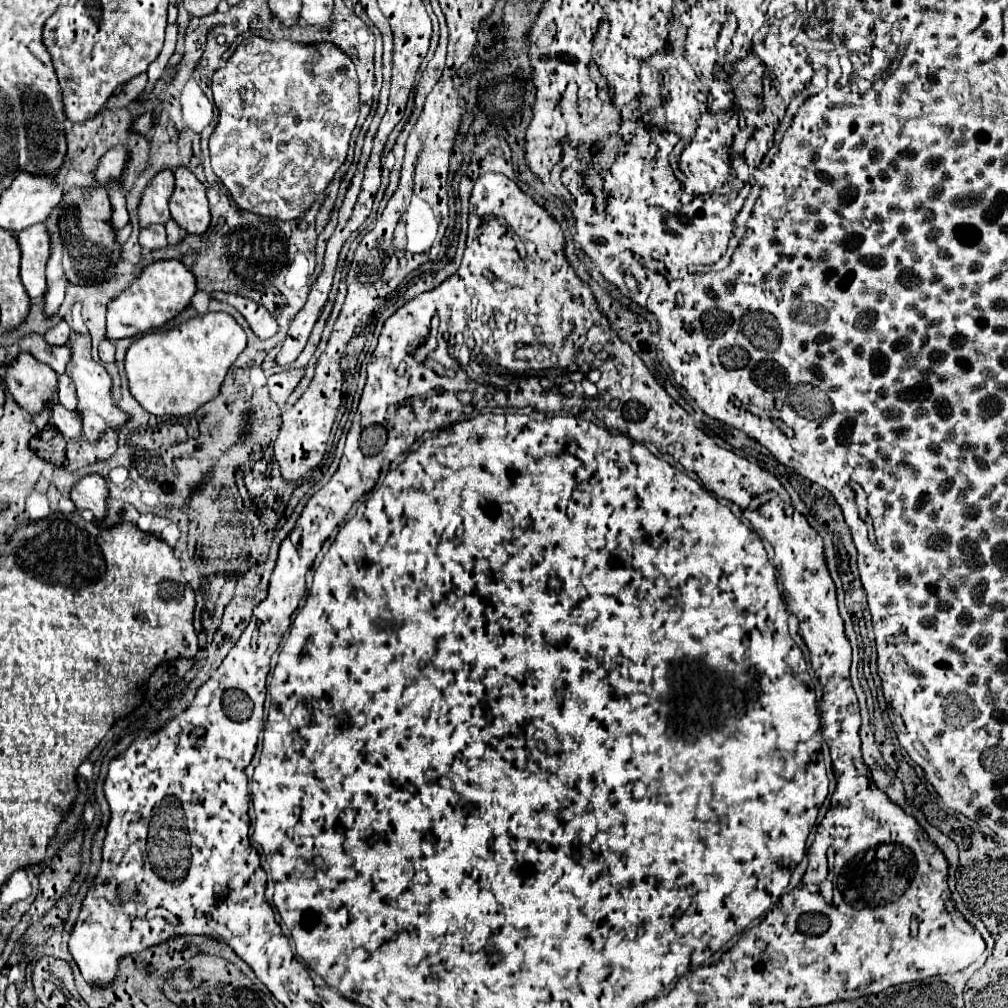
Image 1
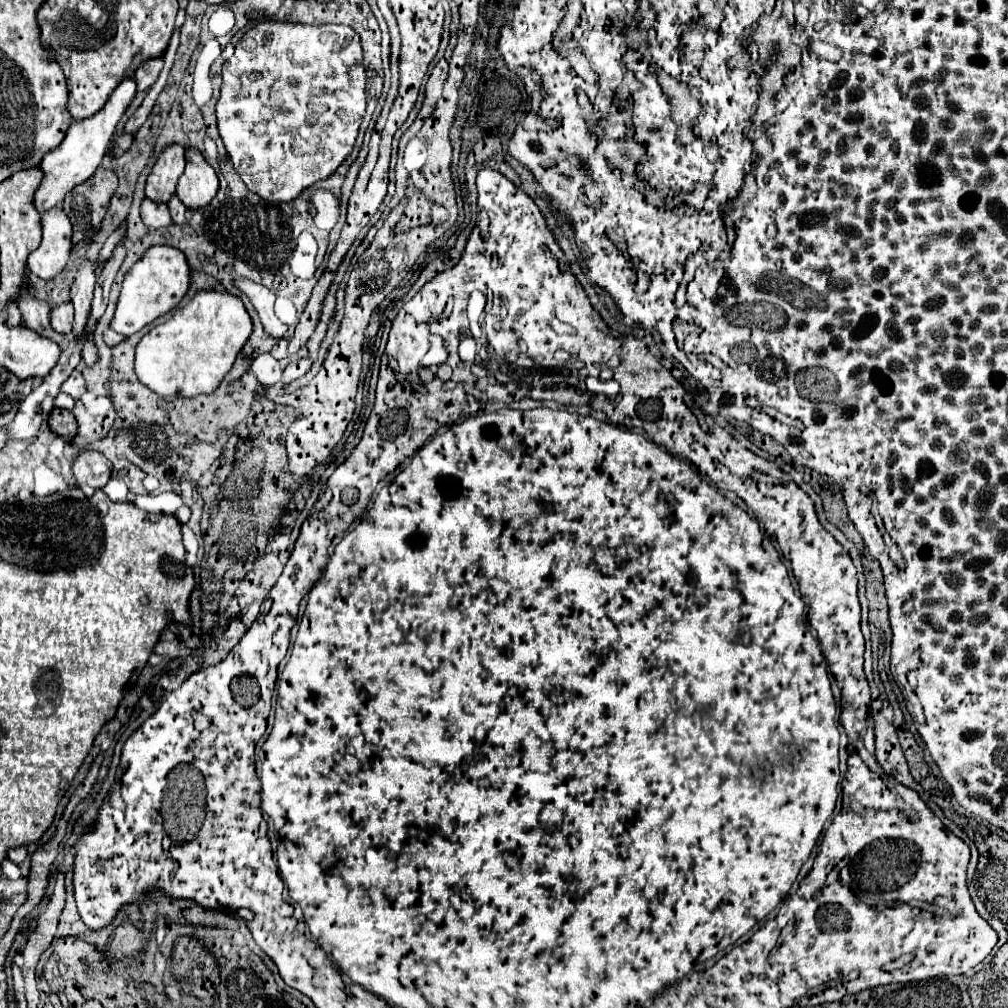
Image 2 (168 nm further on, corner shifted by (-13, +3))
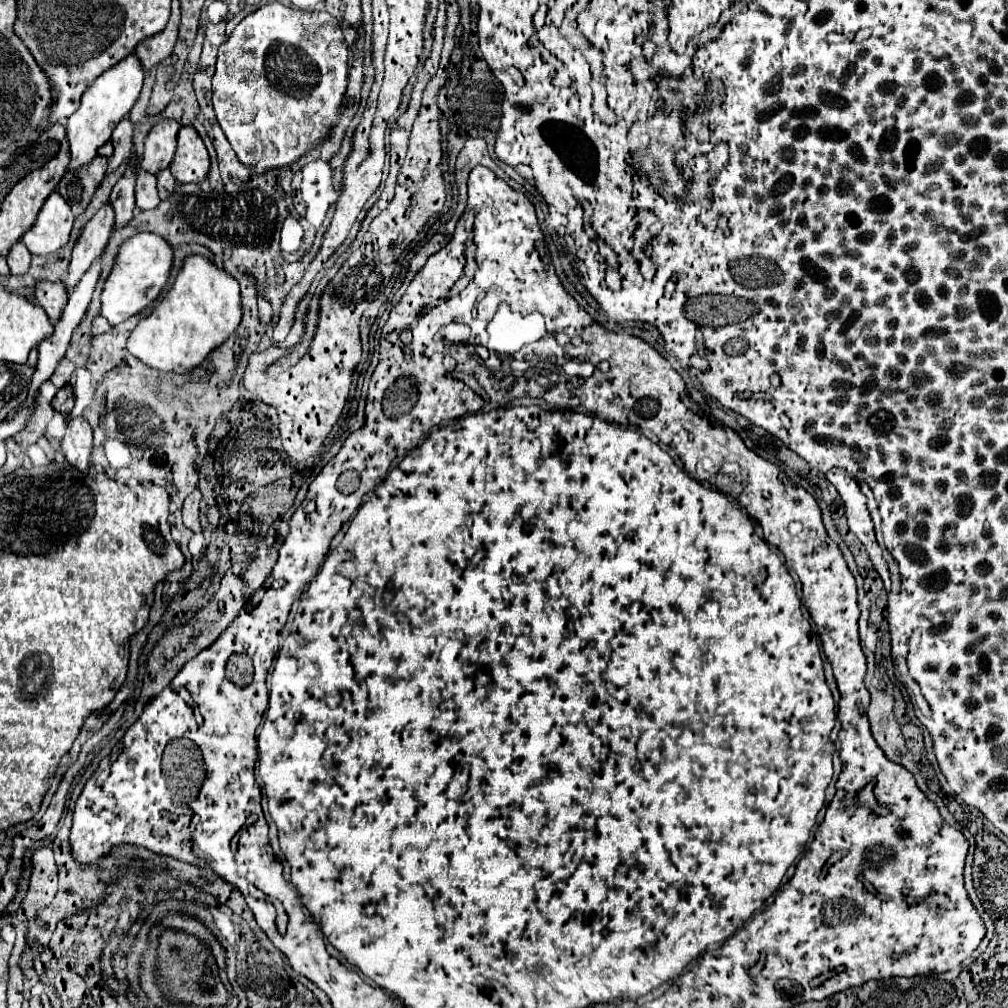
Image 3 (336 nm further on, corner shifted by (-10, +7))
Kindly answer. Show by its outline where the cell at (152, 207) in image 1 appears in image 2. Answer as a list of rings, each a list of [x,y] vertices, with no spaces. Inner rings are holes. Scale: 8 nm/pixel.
[[[179,143],[167,145],[157,157],[147,177],[147,185],[145,185],[147,197],[167,203],[169,197],[175,193],[175,185],[183,169],[185,169],[185,147],[181,147]]]

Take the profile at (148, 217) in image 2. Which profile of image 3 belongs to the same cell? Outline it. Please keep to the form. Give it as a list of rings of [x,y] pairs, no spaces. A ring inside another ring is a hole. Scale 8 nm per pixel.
[[[138,169],[136,177],[136,207],[142,211],[150,211],[152,207],[158,207],[158,189],[156,189],[156,177],[146,173],[144,169]]]

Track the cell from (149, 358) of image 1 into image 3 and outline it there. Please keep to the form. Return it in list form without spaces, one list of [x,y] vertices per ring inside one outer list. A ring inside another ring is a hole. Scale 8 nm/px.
[[[200,255],[186,259],[174,285],[154,307],[152,315],[142,319],[128,337],[128,351],[144,365],[164,373],[188,373],[202,365],[238,329],[242,321],[242,303],[238,281]]]

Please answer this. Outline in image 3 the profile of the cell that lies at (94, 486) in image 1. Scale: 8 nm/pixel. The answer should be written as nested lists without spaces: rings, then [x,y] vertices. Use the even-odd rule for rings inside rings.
[[[68,417],[66,435],[62,439],[62,451],[66,461],[82,473],[88,473],[92,463],[92,429],[82,417]]]

